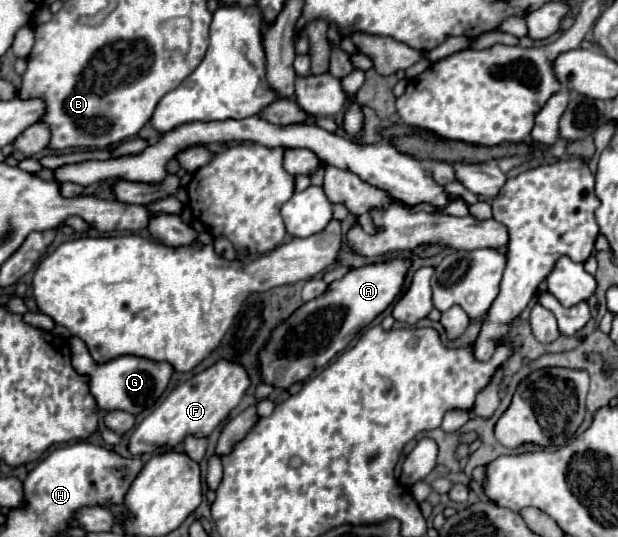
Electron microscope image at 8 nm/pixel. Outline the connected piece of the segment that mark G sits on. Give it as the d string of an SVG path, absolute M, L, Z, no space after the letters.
M72 338L70 346L72 346L72 366L76 368L76 372L90 376L90 392L94 394L98 408L106 412L124 410L130 414L140 414L146 408L152 408L166 390L168 380L174 372L168 362L154 362L138 356L120 356L106 364L98 364L92 360L80 338Z

